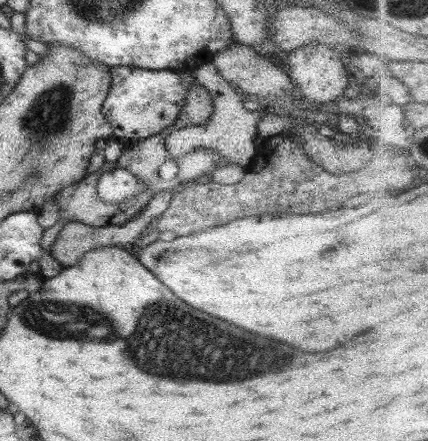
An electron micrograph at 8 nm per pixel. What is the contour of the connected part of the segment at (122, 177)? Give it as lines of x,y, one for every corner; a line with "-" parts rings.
116,168
112,171
105,171
96,184
97,196
100,201
113,205
128,199
129,196
137,194
144,189
139,179
131,176
127,170

